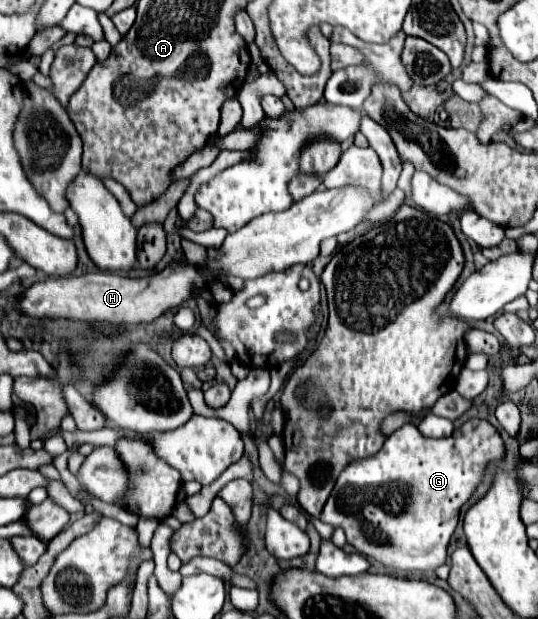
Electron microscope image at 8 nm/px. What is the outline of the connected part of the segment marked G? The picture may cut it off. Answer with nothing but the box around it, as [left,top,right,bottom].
[320,420,504,572]

